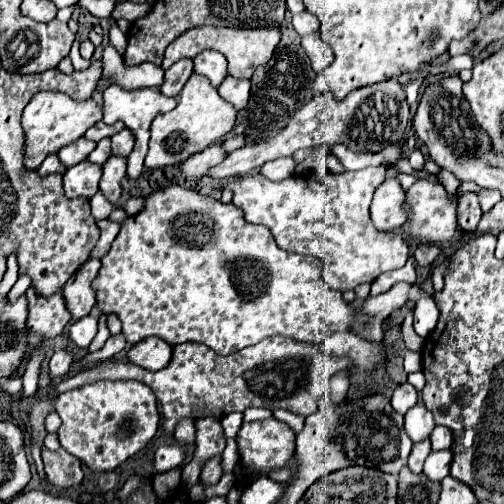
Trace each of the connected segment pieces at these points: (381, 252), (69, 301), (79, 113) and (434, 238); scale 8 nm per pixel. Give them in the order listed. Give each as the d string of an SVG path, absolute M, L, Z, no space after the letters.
M364 168L356 172L342 172L342 174L324 174L324 176L292 176L280 182L272 182L262 174L250 174L244 178L236 178L228 184L234 192L232 204L244 210L244 218L252 224L264 224L272 230L274 240L286 252L316 256L324 262L324 280L332 290L354 290L358 284L372 282L380 274L388 270L402 268L408 260L408 244L398 232L380 232L374 228L370 220L368 206L372 202L376 186L386 178L386 168Z
M90 258L86 264L82 264L76 276L72 276L72 280L68 280L68 284L62 290L66 308L74 320L90 314L92 306L96 304L96 292L92 290L92 280L96 278L98 270L100 270L100 260Z
M38 92L24 108L22 126L26 132L26 158L24 164L30 170L38 170L38 166L44 162L44 158L52 152L58 152L66 144L76 142L84 136L88 128L92 128L96 122L102 120L102 108L94 100L76 102L68 94L62 92Z
M418 178L406 190L406 202L404 202L404 208L408 210L406 230L410 228L410 238L414 238L418 242L434 242L434 244L450 242L460 232L456 206L458 206L458 196L448 194L440 182L430 182L428 178Z

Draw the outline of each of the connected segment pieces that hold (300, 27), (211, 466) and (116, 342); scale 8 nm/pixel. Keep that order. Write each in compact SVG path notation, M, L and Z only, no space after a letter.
M304 10L304 12L300 12L300 14L294 14L294 16L292 16L292 24L294 24L294 28L296 28L296 32L298 32L300 36L306 36L306 34L310 34L310 32L320 30L320 20L316 20L316 16L308 14L308 10Z
M220 456L208 460L208 464L202 468L202 474L200 474L200 484L202 486L214 486L218 484L222 476L222 468L220 468Z
M116 334L116 336L110 336L106 340L106 344L94 354L96 356L96 362L102 362L102 360L110 360L114 354L118 354L122 348L126 346L126 338L124 334Z

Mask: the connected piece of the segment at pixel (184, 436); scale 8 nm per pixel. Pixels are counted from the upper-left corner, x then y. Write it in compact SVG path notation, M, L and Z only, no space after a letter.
M182 420L178 426L176 426L176 432L174 432L174 438L184 444L184 446L194 446L196 442L196 426L192 420Z

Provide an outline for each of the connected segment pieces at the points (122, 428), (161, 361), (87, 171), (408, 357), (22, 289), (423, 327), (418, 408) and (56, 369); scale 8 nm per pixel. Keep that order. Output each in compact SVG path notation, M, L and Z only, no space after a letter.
M100 380L58 396L56 412L62 418L58 438L62 448L92 470L114 470L126 458L142 450L158 428L158 406L154 392L132 380Z
M148 338L148 340L140 340L138 344L134 344L128 350L128 360L132 360L132 364L146 368L146 370L160 370L168 364L172 356L172 346L166 344L164 340L158 338Z
M84 160L64 172L64 192L68 198L78 198L78 196L92 198L98 192L100 178L102 178L102 168Z
M406 350L404 352L404 370L410 374L410 372L416 372L416 370L422 370L422 360L420 360L420 352L412 352L412 350Z
M20 276L20 278L18 278L18 282L14 284L14 288L8 292L6 300L8 300L8 302L18 300L22 294L26 294L26 290L28 290L28 288L30 288L30 278L28 278L28 276Z
M414 284L409 292L409 300L415 302L414 329L422 338L426 338L439 319L439 310L433 296L426 294L418 284Z
M416 404L404 416L404 428L406 428L406 434L410 436L412 442L420 442L420 440L430 438L434 426L436 424L434 424L432 412L428 412L424 408L424 404Z
M64 350L56 352L56 354L50 358L50 378L54 380L54 378L66 376L68 370L70 370L70 364L72 364L70 352L64 352Z

